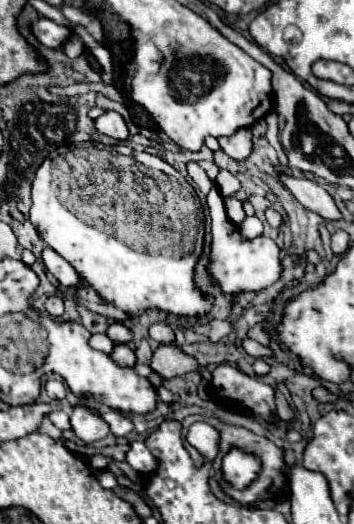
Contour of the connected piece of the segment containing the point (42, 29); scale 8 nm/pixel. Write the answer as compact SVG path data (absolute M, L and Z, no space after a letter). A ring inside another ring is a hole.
M38 16L38 20L32 22L30 28L32 28L32 34L36 36L36 40L42 46L50 46L54 50L62 48L64 42L72 36L72 30L68 26L60 26L46 16Z

